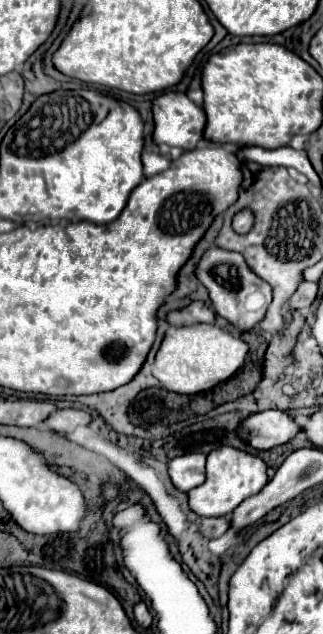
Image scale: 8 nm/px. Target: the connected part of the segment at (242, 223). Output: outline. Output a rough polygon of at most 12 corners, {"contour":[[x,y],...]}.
{"contour":[[250,210],[239,211],[232,221],[238,234],[244,235],[252,228],[254,216]]}

